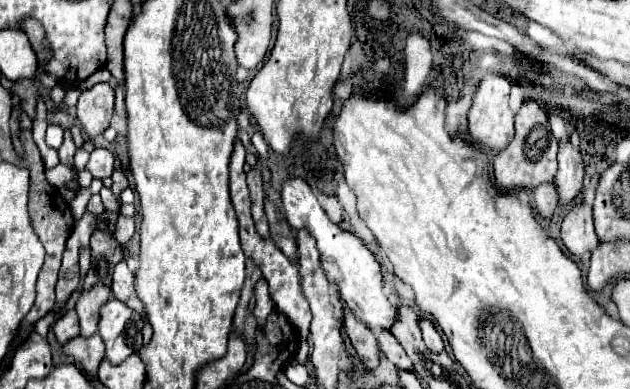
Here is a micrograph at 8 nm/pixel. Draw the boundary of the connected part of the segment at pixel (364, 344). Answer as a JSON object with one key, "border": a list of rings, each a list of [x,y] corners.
{"border":[[[343,309],[343,323],[345,335],[351,339],[351,345],[363,361],[365,371],[373,371],[379,365],[379,347],[375,335],[361,321],[357,321],[349,309]]]}

